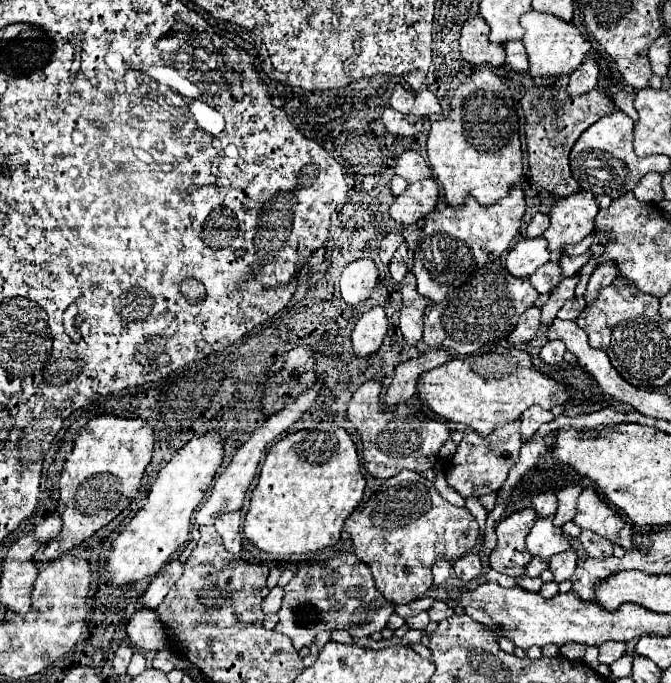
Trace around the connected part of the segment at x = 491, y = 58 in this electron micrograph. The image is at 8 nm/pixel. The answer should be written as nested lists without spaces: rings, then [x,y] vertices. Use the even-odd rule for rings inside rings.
[[[476,15],[462,25],[462,59],[472,65],[500,67],[504,63],[504,47],[488,39],[486,21]]]

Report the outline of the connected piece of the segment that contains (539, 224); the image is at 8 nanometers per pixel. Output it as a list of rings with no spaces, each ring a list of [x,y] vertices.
[[[536,213],[526,227],[526,237],[540,237],[548,229],[548,225],[550,225],[550,217],[544,213]]]

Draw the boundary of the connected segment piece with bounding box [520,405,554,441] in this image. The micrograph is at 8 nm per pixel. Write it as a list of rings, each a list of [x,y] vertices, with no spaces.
[[[534,405],[534,407],[530,407],[530,409],[526,409],[522,413],[520,421],[522,421],[522,439],[528,441],[540,429],[540,425],[554,421],[554,413],[546,411],[546,409],[538,407],[538,405]]]

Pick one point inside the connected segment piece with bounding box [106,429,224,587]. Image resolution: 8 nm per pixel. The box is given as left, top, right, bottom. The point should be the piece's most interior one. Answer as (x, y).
(161, 527)

